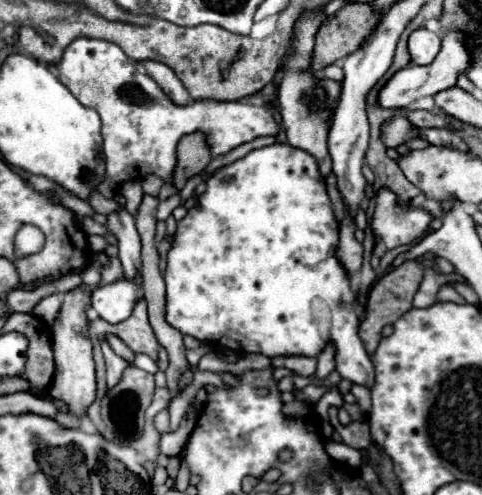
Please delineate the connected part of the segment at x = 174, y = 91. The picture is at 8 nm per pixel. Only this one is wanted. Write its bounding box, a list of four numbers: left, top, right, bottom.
[143,60,191,106]

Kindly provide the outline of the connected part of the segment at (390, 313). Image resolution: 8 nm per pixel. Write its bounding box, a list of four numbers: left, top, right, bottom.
[359,260,421,354]

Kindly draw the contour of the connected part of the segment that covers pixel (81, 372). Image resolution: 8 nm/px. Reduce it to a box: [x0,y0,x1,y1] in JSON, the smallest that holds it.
[49,284,95,418]

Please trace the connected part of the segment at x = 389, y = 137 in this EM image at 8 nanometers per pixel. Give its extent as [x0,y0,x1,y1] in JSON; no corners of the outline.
[383,114,419,148]

